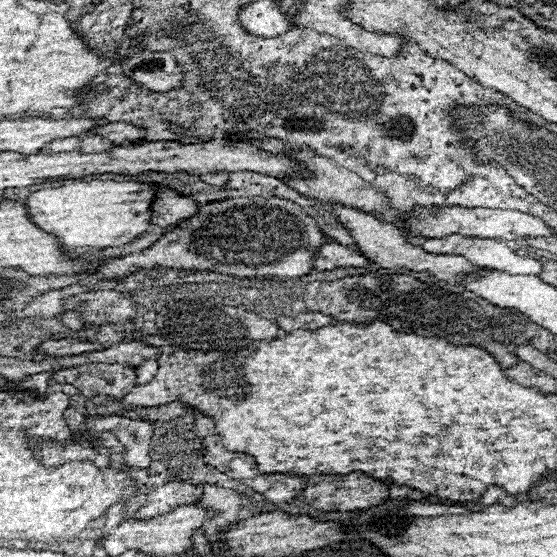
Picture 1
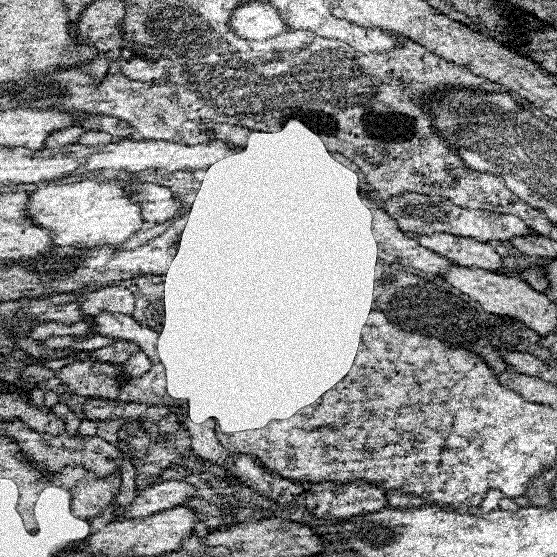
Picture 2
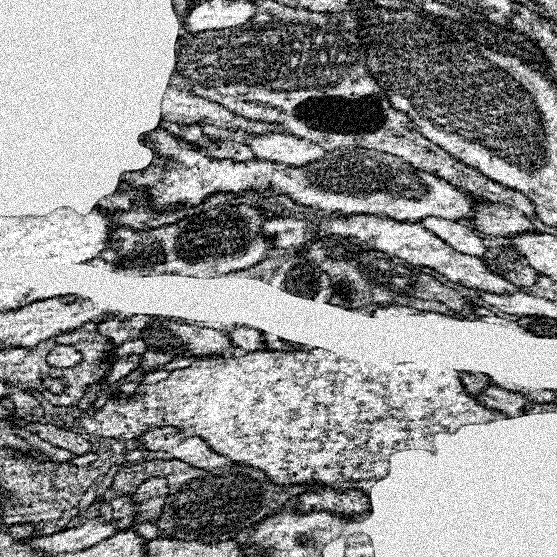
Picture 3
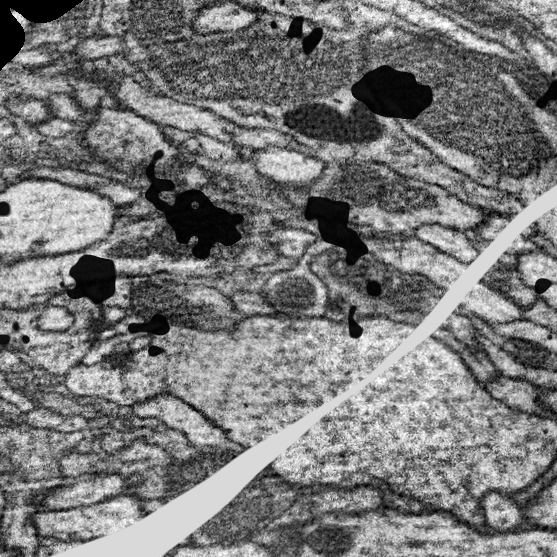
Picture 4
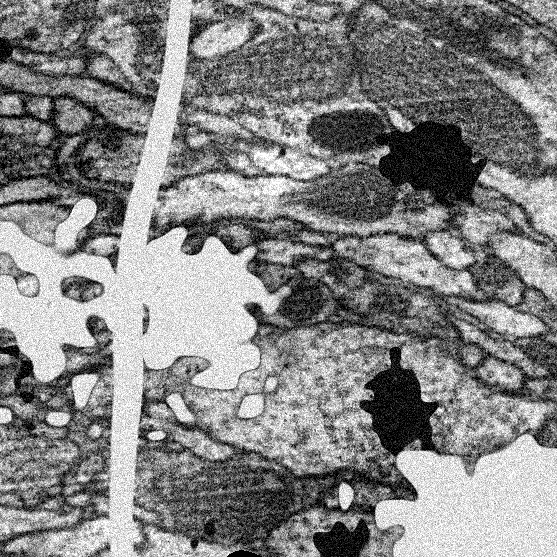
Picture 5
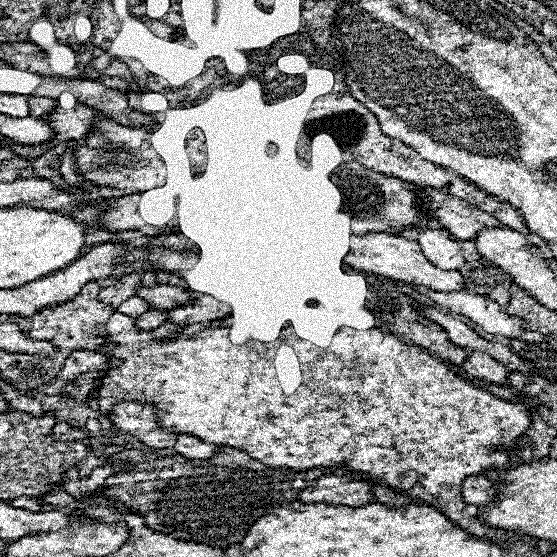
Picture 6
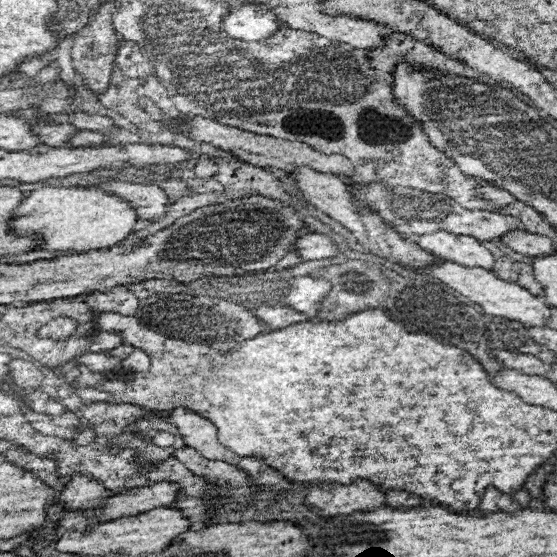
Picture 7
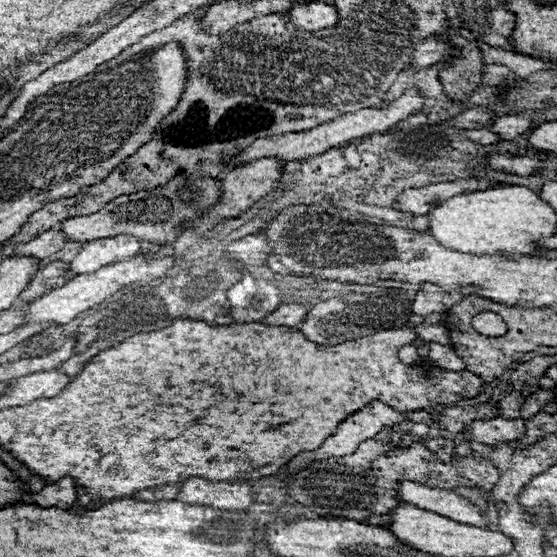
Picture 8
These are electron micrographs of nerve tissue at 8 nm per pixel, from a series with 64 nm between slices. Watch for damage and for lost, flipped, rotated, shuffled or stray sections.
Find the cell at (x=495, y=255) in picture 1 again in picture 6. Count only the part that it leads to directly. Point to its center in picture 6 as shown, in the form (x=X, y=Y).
(x=441, y=251)

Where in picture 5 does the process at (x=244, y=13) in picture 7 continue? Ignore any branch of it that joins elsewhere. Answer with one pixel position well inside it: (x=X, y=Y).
(x=229, y=35)

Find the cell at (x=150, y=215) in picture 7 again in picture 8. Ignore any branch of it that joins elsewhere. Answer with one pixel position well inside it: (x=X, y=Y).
(x=421, y=201)

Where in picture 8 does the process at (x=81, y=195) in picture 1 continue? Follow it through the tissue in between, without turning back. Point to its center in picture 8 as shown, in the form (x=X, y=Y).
(x=507, y=220)

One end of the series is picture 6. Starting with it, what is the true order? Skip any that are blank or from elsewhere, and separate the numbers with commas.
6, 5, 3, 4, 8, 7, 2, 1

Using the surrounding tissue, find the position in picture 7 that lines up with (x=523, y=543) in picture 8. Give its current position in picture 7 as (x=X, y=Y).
(x=42, y=540)

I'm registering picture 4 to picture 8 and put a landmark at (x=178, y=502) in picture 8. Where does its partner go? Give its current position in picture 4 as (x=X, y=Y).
(x=384, y=511)

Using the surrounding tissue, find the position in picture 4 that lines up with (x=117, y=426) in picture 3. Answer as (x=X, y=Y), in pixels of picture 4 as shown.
(x=106, y=393)

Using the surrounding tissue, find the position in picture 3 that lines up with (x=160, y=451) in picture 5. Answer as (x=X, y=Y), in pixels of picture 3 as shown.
(x=150, y=465)

